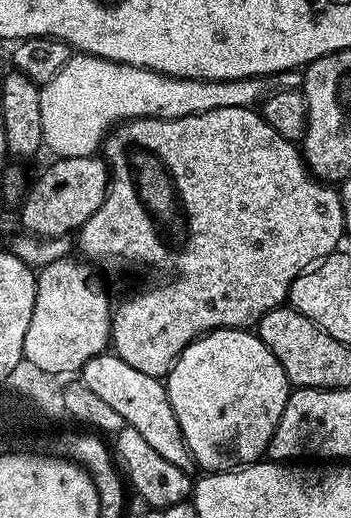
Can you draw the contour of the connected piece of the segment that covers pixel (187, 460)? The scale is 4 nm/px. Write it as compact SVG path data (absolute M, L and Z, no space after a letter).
M102 356L87 360L83 371L83 384L91 388L103 400L103 404L111 404L119 416L123 416L125 425L140 432L147 444L163 456L163 460L171 460L175 468L183 468L186 472L194 469L193 453L183 440L183 432L179 428L179 420L175 420L169 394L165 390L165 382L143 376L136 368L126 366L125 361L116 356Z

